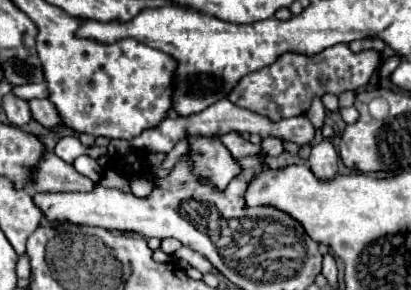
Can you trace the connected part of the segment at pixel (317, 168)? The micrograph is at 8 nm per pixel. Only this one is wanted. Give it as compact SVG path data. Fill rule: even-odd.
M322 141L312 147L310 169L320 179L332 179L338 173L338 151L330 141Z

